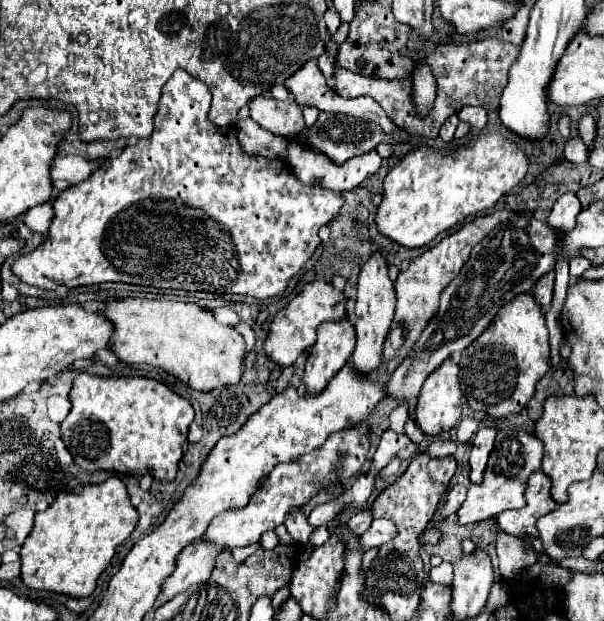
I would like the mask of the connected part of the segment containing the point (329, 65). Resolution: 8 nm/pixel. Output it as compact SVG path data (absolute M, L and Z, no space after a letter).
M341 23L341 27L337 29L337 33L331 37L331 41L327 43L327 47L325 47L325 53L317 59L319 61L319 69L321 69L321 73L327 77L327 81L331 81L331 77L333 77L333 71L335 71L335 55L337 55L337 47L339 47L339 43L343 43L343 39L345 39L345 35L347 35L347 23Z

